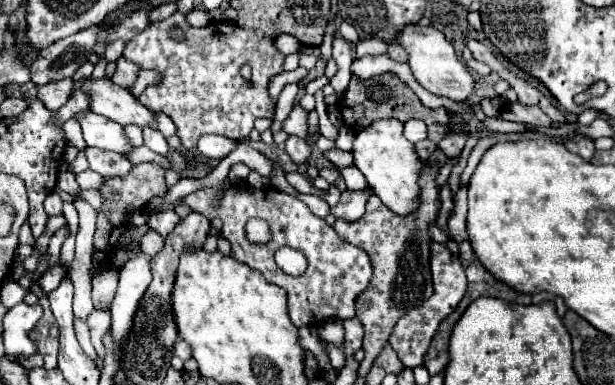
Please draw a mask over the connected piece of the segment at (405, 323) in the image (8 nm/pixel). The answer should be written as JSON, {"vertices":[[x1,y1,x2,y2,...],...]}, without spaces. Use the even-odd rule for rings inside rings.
{"vertices":[[430,242,430,270,432,270,432,280,434,280,434,294,422,306,406,312,396,322,394,332,390,334,390,346,396,350,400,362,408,368,416,368,416,366,424,364,424,356,428,352,434,332,438,330,440,322,454,312,454,308,460,304,462,296,466,294,464,266,460,264,460,258,456,254,452,254,444,244]]}

